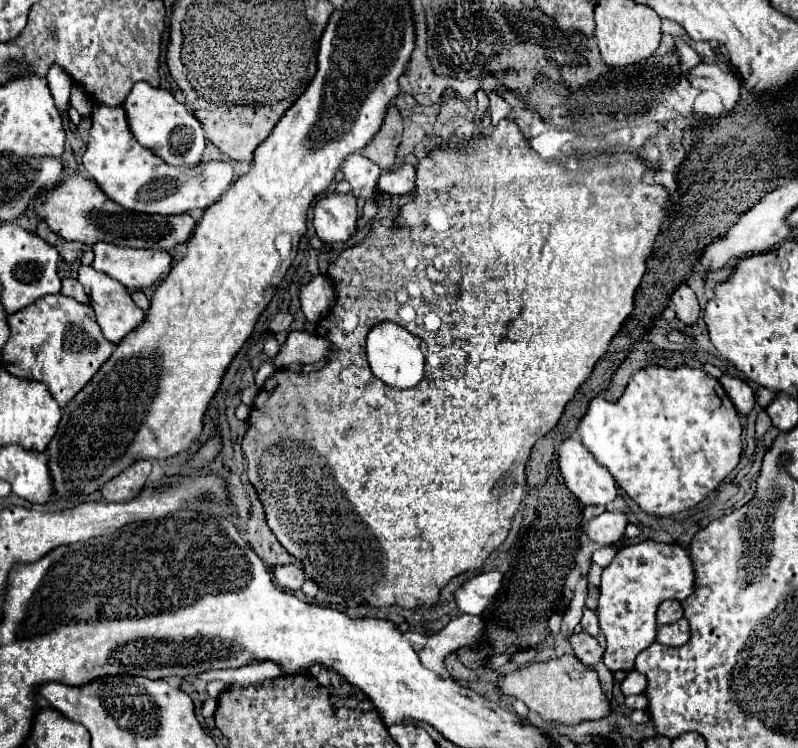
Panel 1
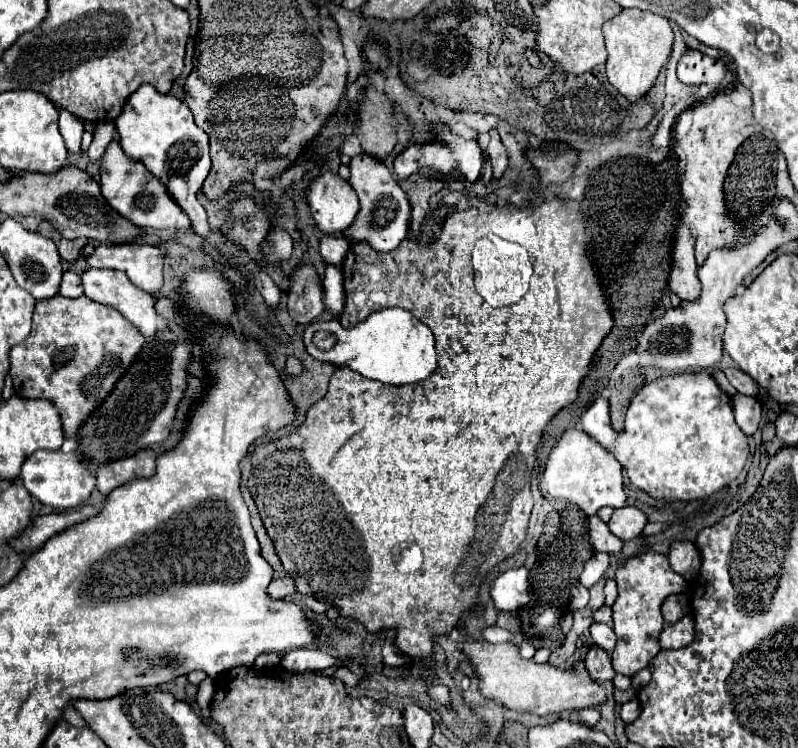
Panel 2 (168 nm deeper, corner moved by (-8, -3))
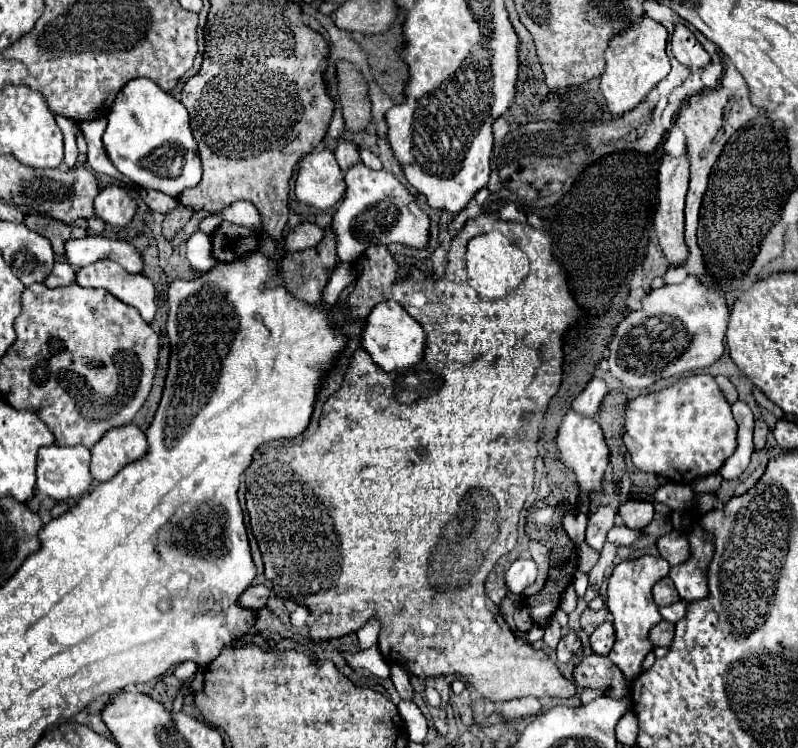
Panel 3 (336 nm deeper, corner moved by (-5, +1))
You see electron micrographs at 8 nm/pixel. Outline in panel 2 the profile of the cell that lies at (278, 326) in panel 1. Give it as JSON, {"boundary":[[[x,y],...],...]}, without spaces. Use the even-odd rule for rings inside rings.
{"boundary":[[[303,266],[293,272],[287,308],[295,324],[311,324],[319,314],[323,314],[321,280],[315,268]]]}

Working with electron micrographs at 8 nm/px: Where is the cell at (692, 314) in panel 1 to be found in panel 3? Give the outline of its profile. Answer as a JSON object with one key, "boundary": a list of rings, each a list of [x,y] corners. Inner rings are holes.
{"boundary":[[[664,152],[662,164],[658,170],[658,208],[654,214],[654,228],[660,240],[660,248],[672,266],[678,266],[688,258],[688,248],[684,244],[684,198],[688,192],[688,178],[690,178],[688,168],[690,168],[690,162],[686,152],[678,158]]]}

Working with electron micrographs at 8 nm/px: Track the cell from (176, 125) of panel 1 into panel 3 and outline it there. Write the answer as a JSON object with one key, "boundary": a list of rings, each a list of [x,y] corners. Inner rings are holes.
{"boundary":[[[134,78],[118,92],[106,118],[102,146],[110,162],[144,188],[178,196],[188,186],[200,182],[202,166],[188,122],[188,110],[148,78]]]}

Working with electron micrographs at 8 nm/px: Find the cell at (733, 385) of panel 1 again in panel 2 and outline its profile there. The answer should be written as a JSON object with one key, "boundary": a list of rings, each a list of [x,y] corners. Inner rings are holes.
{"boundary":[[[735,394],[733,410],[735,410],[735,420],[741,426],[741,430],[747,436],[755,434],[755,430],[759,428],[759,422],[761,422],[761,404],[755,400],[755,396]]]}

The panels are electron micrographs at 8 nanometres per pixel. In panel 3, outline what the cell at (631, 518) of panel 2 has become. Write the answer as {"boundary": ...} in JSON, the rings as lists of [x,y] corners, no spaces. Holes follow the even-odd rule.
{"boundary":[[[626,500],[618,508],[618,516],[628,528],[646,528],[654,516],[654,506],[644,500]]]}

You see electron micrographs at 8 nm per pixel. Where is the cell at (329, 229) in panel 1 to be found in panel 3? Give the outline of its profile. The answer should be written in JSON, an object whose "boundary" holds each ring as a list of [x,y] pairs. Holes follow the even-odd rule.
{"boundary":[[[322,148],[318,152],[308,152],[300,158],[296,196],[302,204],[330,210],[340,202],[344,190],[344,172],[340,170],[332,150]]]}

